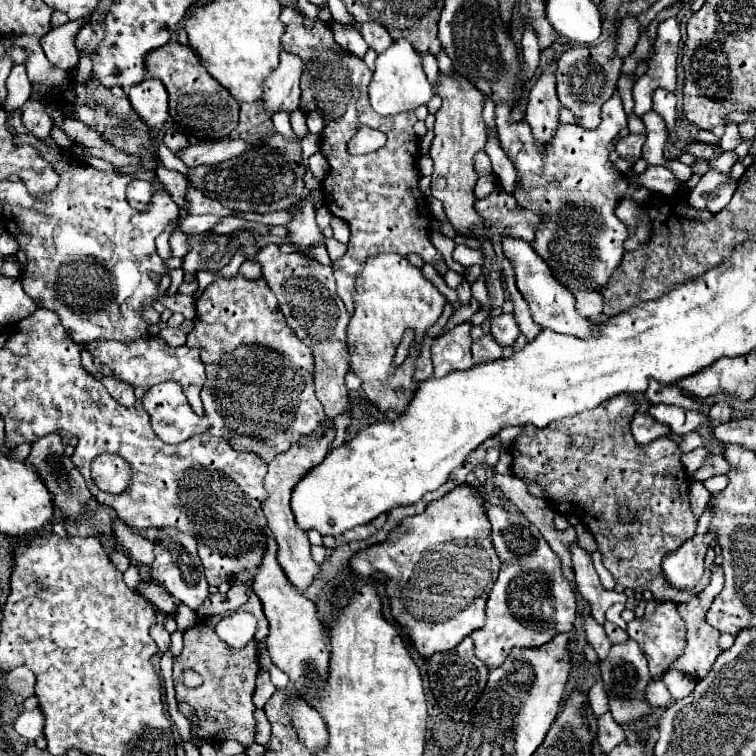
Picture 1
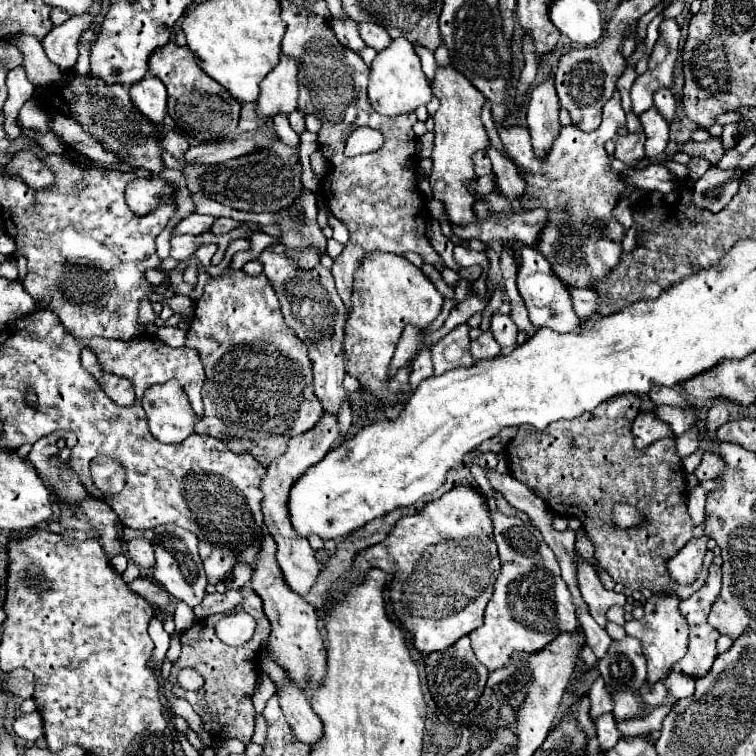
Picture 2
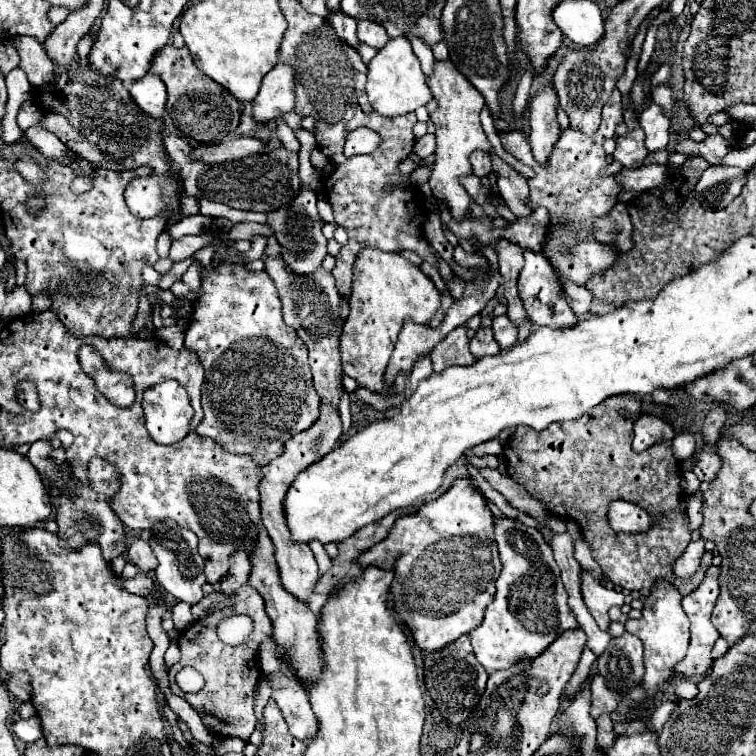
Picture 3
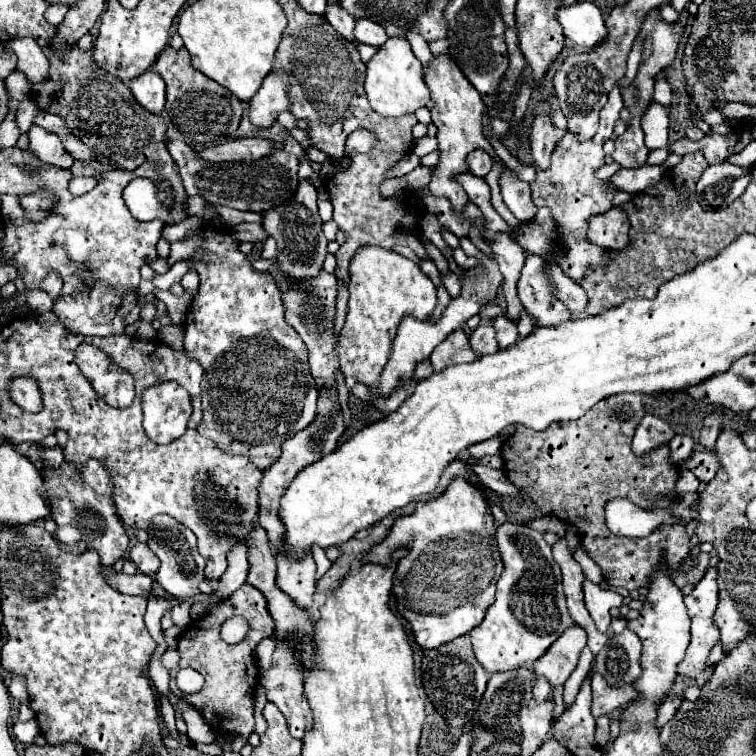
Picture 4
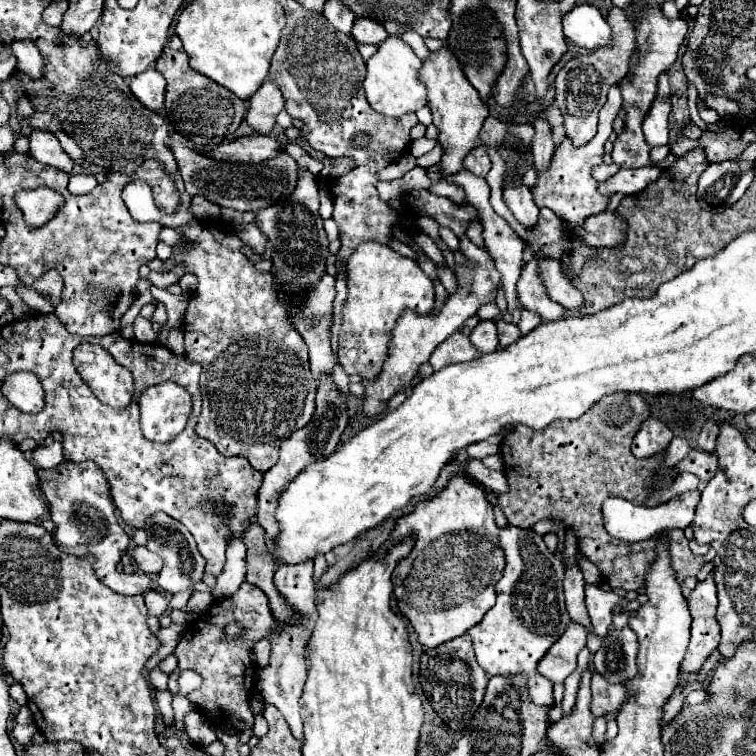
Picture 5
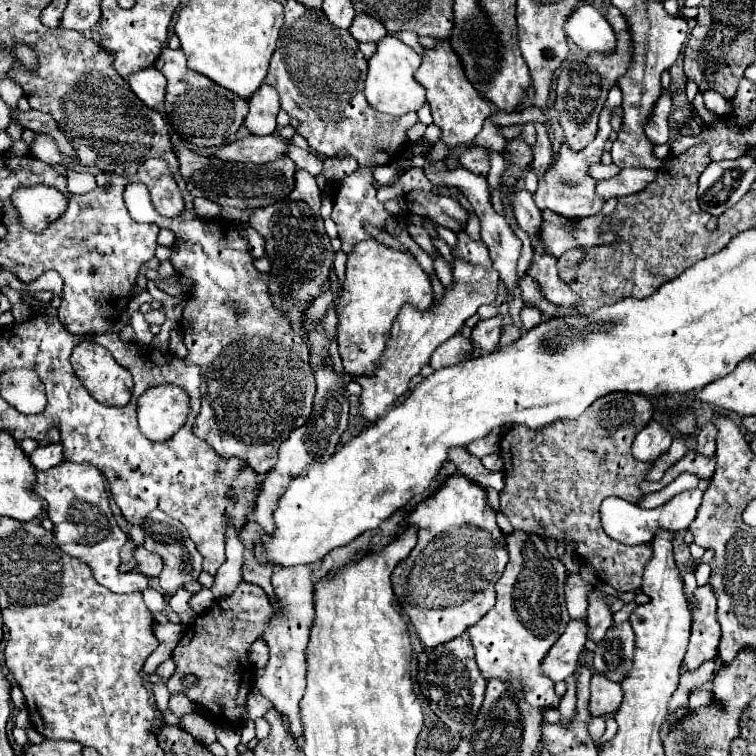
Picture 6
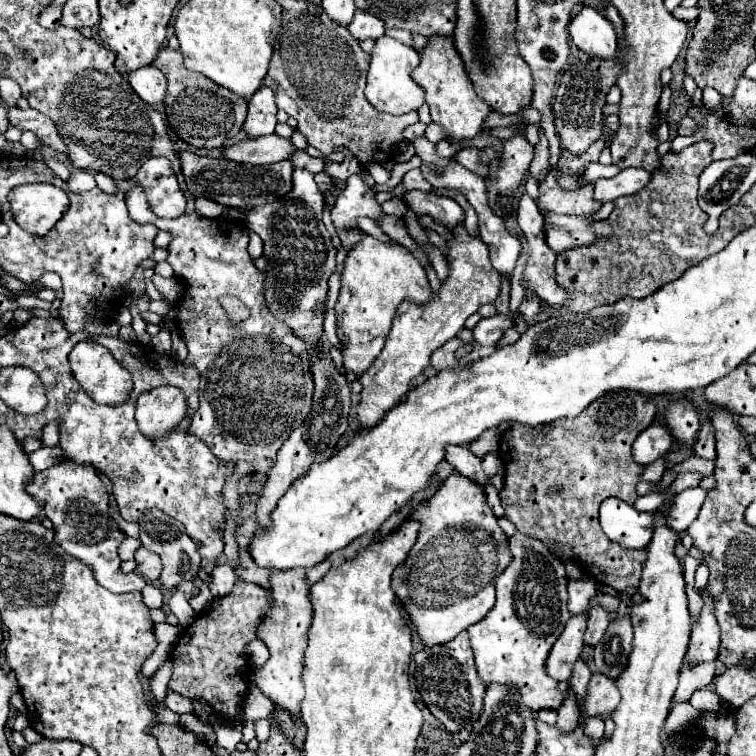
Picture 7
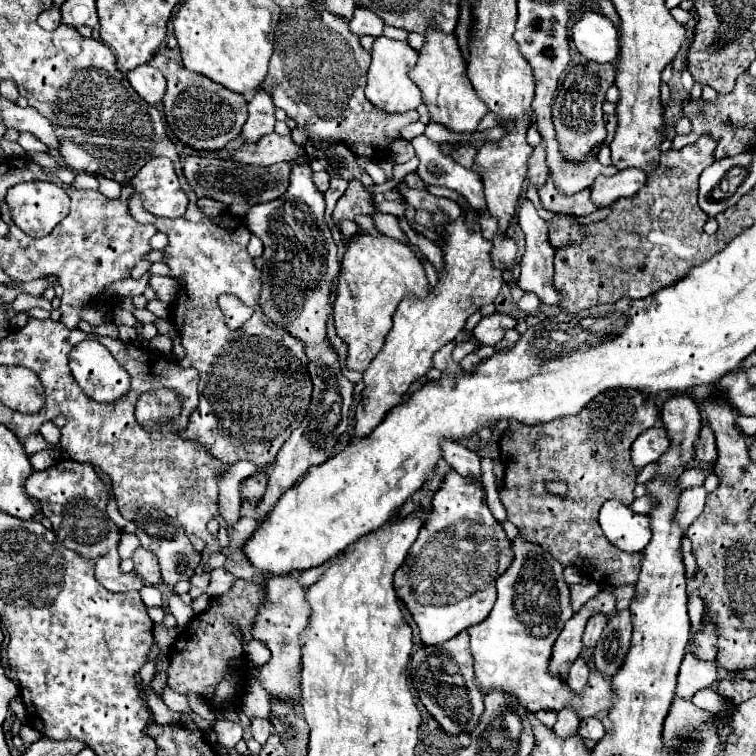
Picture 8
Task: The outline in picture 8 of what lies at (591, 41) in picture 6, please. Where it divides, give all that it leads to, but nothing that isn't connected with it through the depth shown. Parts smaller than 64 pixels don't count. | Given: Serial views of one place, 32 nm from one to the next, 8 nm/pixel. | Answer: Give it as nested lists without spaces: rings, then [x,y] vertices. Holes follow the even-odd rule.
[[[584,10],[570,26],[572,42],[592,62],[614,62],[618,58],[618,32],[614,24],[594,10]]]

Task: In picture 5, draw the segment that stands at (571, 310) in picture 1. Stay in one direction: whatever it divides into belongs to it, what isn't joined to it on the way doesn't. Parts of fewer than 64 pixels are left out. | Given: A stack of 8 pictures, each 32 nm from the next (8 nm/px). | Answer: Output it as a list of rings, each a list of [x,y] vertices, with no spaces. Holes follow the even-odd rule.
[[[534,256],[522,268],[522,276],[518,280],[518,298],[520,298],[522,306],[526,310],[538,314],[542,322],[556,322],[560,318],[568,318],[568,312],[564,310],[564,306],[560,306],[548,298],[544,280],[538,274],[538,264],[540,264],[540,258]]]

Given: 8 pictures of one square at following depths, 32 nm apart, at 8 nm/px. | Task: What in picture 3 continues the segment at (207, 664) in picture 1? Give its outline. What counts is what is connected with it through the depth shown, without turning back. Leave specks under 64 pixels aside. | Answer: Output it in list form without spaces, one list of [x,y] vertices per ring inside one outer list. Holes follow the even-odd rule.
[[[244,584],[242,588],[236,590],[234,606],[224,608],[220,612],[214,612],[214,614],[210,614],[210,616],[206,616],[202,620],[196,620],[186,632],[180,634],[178,644],[180,644],[180,650],[182,650],[182,658],[168,672],[170,674],[170,690],[176,696],[188,700],[188,704],[194,710],[198,710],[198,714],[202,716],[204,726],[210,728],[216,736],[242,738],[244,742],[248,742],[250,734],[254,732],[254,726],[256,726],[254,690],[256,690],[256,684],[260,680],[260,666],[258,666],[256,654],[258,654],[260,642],[270,638],[270,634],[272,634],[272,622],[264,612],[264,600],[250,584]],[[232,614],[246,614],[246,616],[254,618],[254,632],[250,634],[248,642],[244,642],[240,646],[228,646],[216,636],[216,624],[218,622],[214,622],[214,620],[224,618],[224,616],[232,616]],[[184,666],[192,666],[194,670],[198,670],[204,676],[206,684],[204,684],[204,688],[200,692],[188,694],[188,692],[182,692],[178,688],[174,676]]]

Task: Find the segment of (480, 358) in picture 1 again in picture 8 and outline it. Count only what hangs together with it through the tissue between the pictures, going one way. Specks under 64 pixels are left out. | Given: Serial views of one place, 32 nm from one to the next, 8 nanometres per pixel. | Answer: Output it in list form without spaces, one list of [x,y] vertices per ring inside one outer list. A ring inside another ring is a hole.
[[[496,312],[496,314],[486,316],[478,322],[478,326],[474,328],[474,338],[482,346],[496,346],[506,332],[504,328],[514,328],[514,326],[516,326],[516,320],[512,316]]]

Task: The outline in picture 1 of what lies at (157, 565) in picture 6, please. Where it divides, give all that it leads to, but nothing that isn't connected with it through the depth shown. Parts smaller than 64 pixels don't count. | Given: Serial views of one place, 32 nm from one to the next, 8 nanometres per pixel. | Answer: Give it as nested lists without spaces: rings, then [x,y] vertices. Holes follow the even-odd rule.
[[[120,518],[114,520],[114,540],[118,542],[118,546],[126,548],[130,558],[138,564],[150,566],[154,562],[154,542],[150,542],[142,534],[132,532],[130,526],[124,526],[124,522],[120,522]]]

